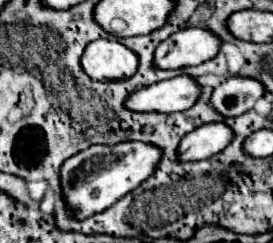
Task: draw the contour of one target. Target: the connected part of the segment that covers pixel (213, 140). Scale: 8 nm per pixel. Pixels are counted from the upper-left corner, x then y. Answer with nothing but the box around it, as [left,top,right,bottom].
[178,124,232,162]

